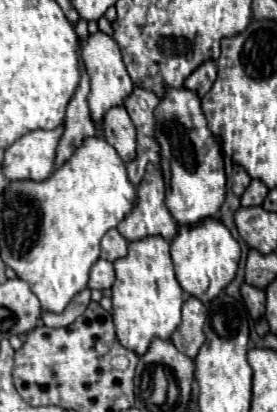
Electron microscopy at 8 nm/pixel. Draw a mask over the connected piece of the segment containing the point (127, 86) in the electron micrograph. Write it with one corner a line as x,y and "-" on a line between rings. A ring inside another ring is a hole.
100,31
96,35
90,35
88,43
82,47
80,55
82,55
82,61
86,65
86,73
90,75
90,95
88,95
90,115
98,127
98,133
102,135
102,117
114,105
124,105
126,97
130,97
130,93
134,91
134,83
132,83
132,79
124,67
118,43
112,37
104,35

